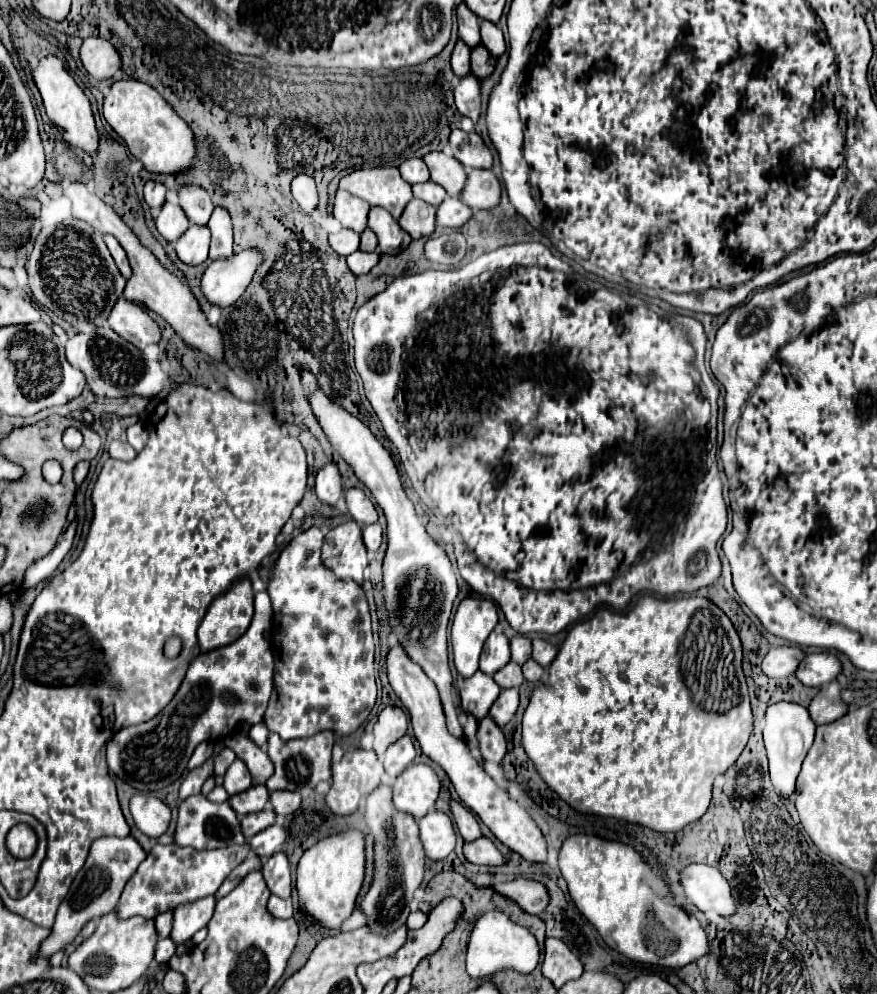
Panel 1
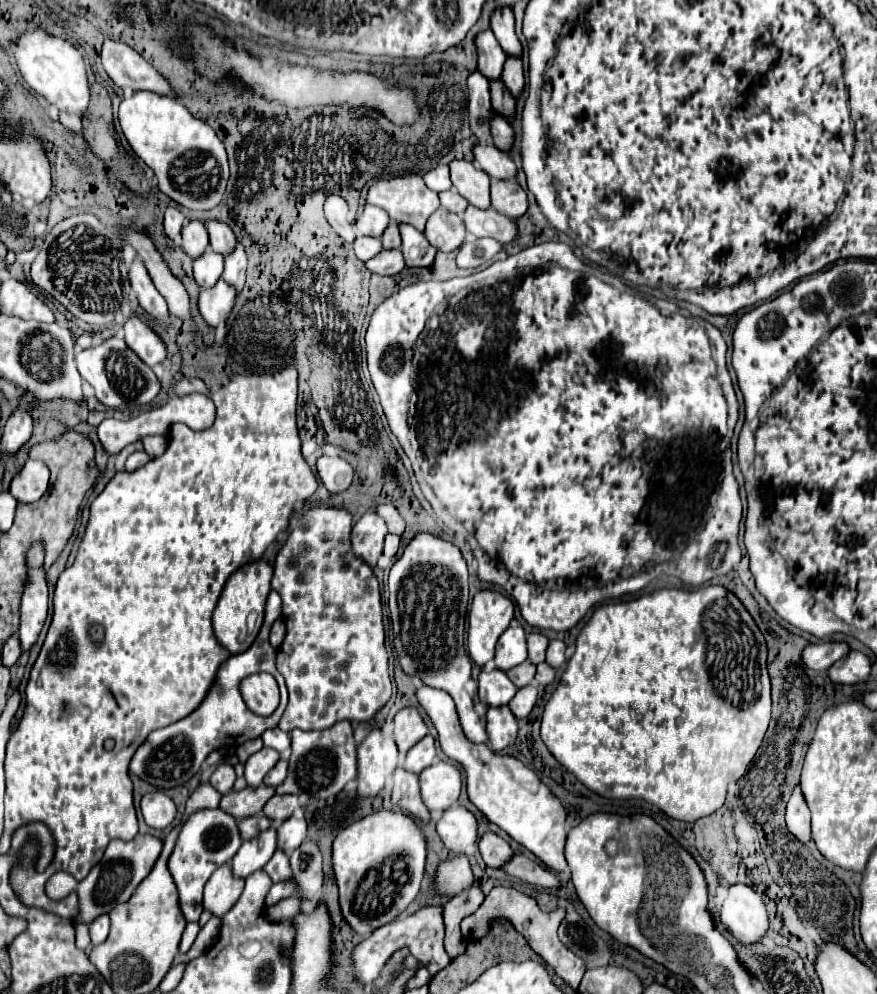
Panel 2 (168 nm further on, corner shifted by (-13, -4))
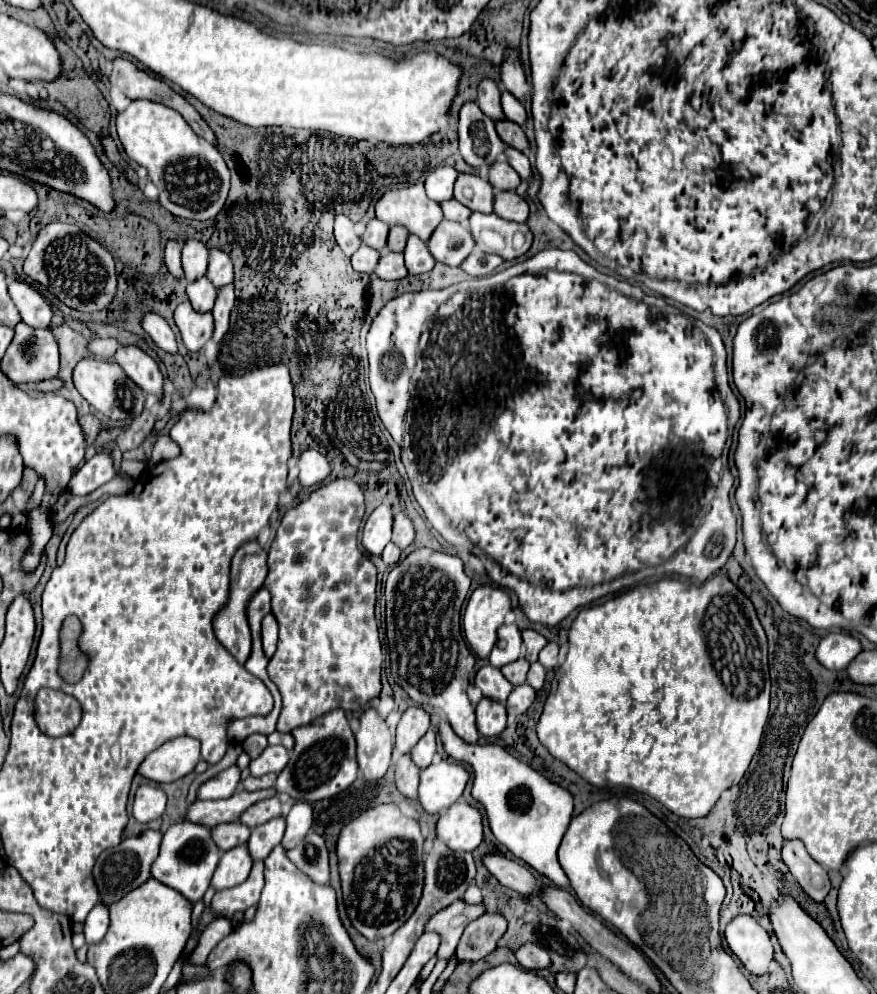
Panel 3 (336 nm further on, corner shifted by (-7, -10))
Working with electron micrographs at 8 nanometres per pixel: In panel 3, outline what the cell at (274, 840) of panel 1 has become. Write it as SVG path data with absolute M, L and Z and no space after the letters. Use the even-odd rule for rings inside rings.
M304 801L296 803L286 815L286 833L282 837L284 851L296 847L306 837L310 825L312 825L312 807Z

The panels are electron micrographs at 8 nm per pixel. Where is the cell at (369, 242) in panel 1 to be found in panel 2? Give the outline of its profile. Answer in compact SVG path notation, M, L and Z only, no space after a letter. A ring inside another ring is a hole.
M390 221L386 233L382 235L382 245L384 245L384 249L400 249L402 239L400 239L400 229L398 229L396 221Z

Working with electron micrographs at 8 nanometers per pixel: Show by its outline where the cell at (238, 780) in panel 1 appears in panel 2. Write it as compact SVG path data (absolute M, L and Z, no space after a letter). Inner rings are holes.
M264 747L260 749L258 753L250 755L248 761L246 761L246 781L250 787L258 787L258 783L262 783L264 775L282 759L282 755L276 751L276 749L270 749L270 747Z

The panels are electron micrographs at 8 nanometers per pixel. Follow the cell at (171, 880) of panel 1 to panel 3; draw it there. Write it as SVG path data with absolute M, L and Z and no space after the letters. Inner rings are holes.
M278 817L278 819L272 819L270 823L254 827L248 839L248 851L252 861L266 859L270 851L282 841L282 835L284 835L284 817Z

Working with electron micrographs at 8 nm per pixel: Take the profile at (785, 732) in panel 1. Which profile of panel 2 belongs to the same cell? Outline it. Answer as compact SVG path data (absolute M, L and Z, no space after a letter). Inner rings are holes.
M798 787L794 789L786 807L786 829L802 845L810 843L810 811L806 809L806 803L802 801L802 793Z

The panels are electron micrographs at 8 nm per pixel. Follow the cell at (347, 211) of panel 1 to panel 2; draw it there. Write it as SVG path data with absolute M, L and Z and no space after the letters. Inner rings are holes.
M366 205L362 215L358 217L356 229L360 235L368 235L368 237L382 237L384 229L388 227L390 217L384 209L378 209L374 205Z

